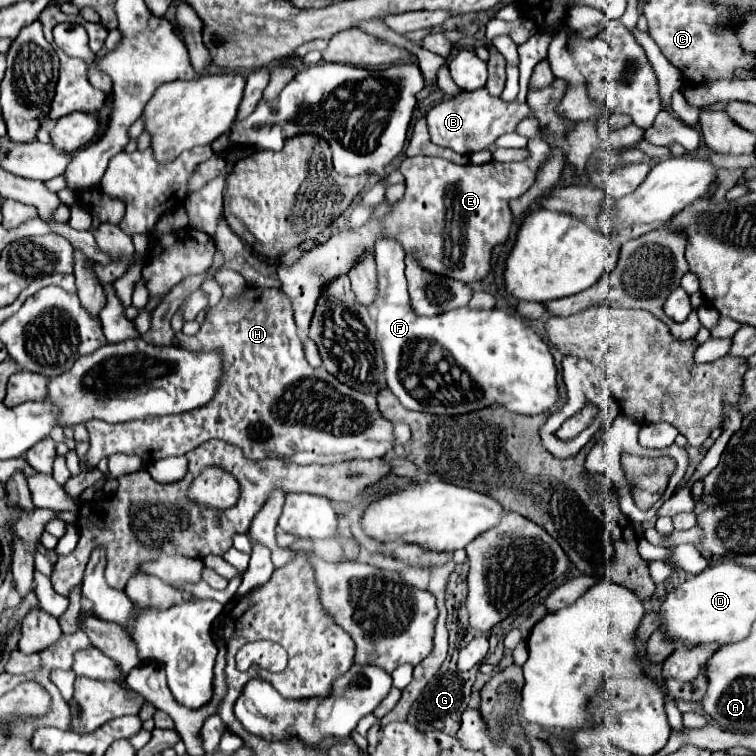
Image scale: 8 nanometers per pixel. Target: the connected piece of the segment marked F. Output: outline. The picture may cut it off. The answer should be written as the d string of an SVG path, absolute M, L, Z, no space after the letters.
M377 240L375 262L379 272L377 338L385 356L385 374L389 390L409 410L427 414L465 414L489 404L503 404L517 414L543 414L561 398L557 388L557 366L547 344L517 316L505 309L471 310L467 306L433 318L417 316L409 304L405 280L405 252L395 240Z

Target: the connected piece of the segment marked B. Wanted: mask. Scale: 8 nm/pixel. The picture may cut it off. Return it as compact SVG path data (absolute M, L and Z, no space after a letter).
M485 88L473 90L473 92L461 92L455 98L443 100L441 104L433 106L425 120L429 126L431 142L437 146L447 146L459 154L473 154L479 150L487 150L493 140L507 132L515 132L519 120L533 116L527 104L519 102L503 102L501 98L491 96Z

